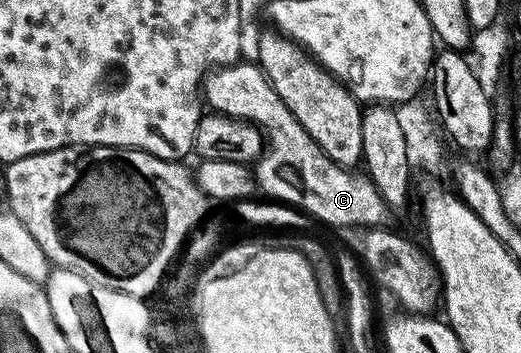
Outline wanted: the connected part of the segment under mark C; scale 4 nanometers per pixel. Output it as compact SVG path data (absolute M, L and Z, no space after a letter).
M256 63L223 64L205 74L203 100L217 114L234 116L261 129L263 147L255 161L255 184L266 192L266 197L292 206L302 213L314 216L333 228L380 228L388 225L391 209L368 175L335 163L299 126L295 114L287 110L287 102L275 94L264 70Z

